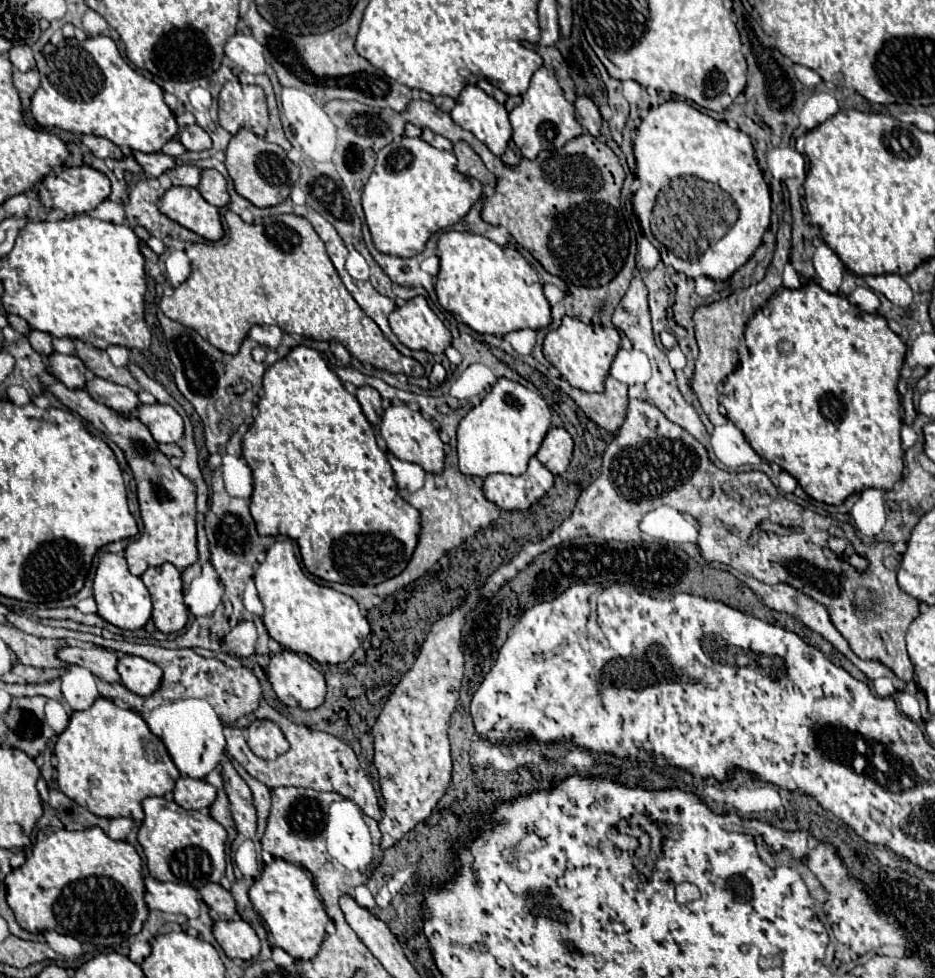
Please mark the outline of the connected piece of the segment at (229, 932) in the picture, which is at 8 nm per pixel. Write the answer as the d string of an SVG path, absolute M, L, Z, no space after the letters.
M239 917L231 921L217 921L213 927L213 933L229 959L251 961L261 951L257 933L251 929L249 923L245 923Z

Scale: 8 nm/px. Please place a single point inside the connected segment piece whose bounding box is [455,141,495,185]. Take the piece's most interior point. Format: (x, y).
(468, 162)

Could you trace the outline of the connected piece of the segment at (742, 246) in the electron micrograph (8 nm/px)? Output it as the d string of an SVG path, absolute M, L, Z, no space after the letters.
M667 101L649 109L647 117L641 121L635 137L635 159L641 187L633 195L633 209L647 239L661 253L667 247L667 254L661 254L666 266L683 271L693 279L705 275L715 281L725 281L735 273L735 269L743 267L753 257L755 249L761 245L763 233L769 227L771 197L759 171L751 139L743 131L731 129L725 121L715 121L713 117L691 107L687 101Z

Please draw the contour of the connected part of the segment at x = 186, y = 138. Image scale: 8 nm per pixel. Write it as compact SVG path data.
M187 125L181 131L181 143L187 151L205 151L211 149L211 137L199 125Z

